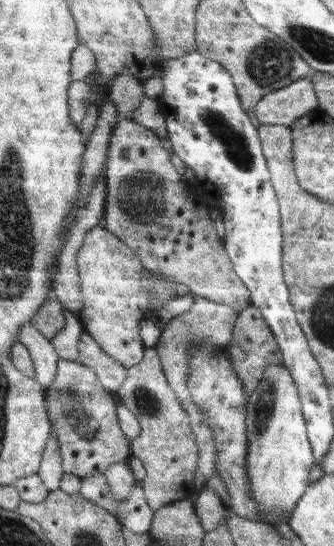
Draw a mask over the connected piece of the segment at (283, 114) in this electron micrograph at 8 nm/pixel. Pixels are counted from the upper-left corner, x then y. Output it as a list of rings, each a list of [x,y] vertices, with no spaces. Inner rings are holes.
[[[306,78],[266,94],[254,106],[257,120],[263,124],[290,124],[304,114],[318,109],[312,81]]]

